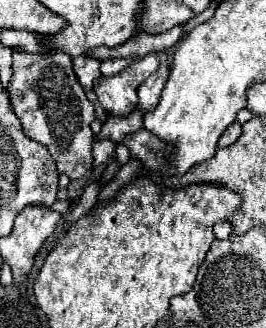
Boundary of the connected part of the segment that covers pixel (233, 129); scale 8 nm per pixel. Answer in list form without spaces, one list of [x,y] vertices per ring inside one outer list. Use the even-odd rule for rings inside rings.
[[[235,122],[233,126],[229,126],[229,130],[221,136],[221,140],[219,140],[219,146],[221,148],[227,148],[227,146],[231,146],[233,142],[237,142],[237,138],[241,136],[241,124],[239,122]]]

